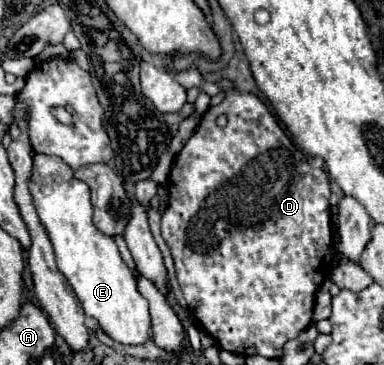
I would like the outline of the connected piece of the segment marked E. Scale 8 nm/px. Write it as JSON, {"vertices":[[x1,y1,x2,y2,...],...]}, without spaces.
{"vertices":[[35,154,29,180,29,194,41,224,53,244,57,266,73,286,87,316,97,318,99,326,121,344,143,344,151,334,151,316,147,300,137,290,127,264,121,260,113,238,103,236,93,224,91,190,73,176,73,170,59,156]]}

